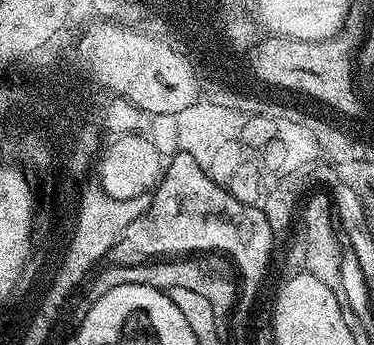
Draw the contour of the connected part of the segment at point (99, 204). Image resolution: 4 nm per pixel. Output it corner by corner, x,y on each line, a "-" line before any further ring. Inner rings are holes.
97,178
91,179
82,192
79,192
77,200
78,220
76,229
73,232
73,240
69,248
69,288
67,290
70,296
81,286
81,280
88,274
89,270
103,257
110,253
113,245
120,239
124,230
128,228
125,220
135,223
143,217
152,205
151,193
138,195
136,198
129,200
117,200
105,194
-
101,234
107,234
105,240
101,240
-
83,248
83,250
81,250

